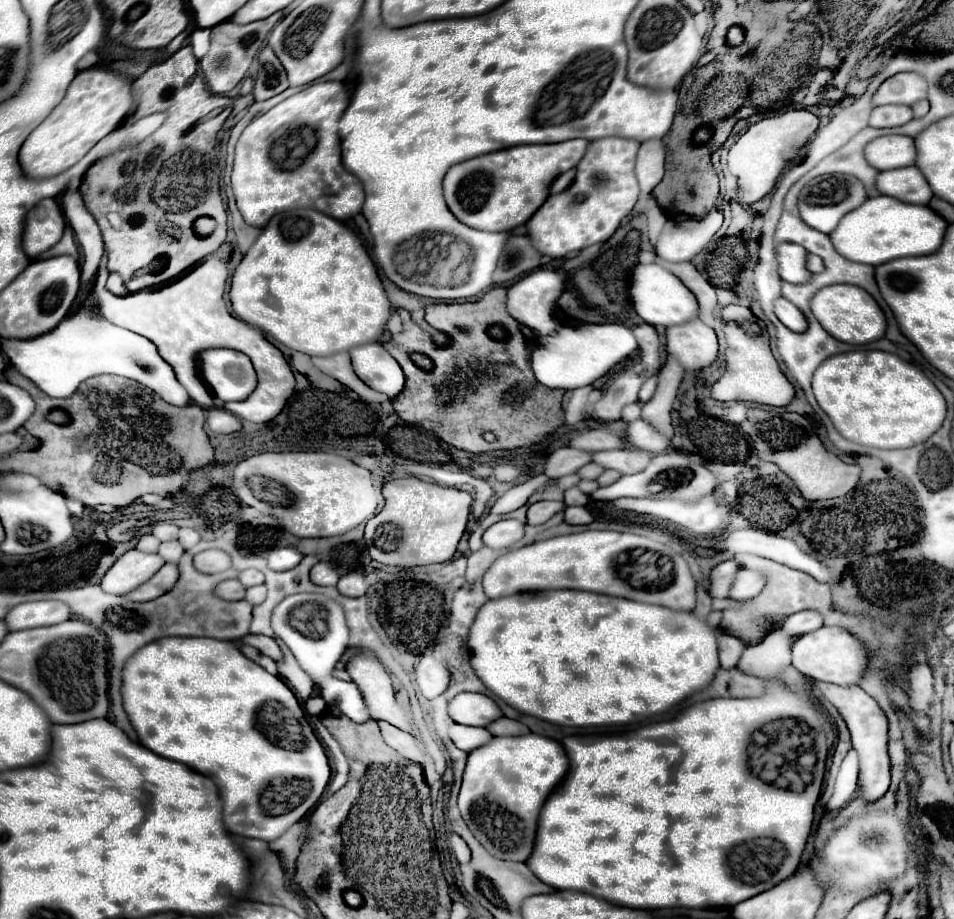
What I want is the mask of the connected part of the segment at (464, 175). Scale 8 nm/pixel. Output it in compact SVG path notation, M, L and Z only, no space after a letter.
M565 140L561 144L525 144L455 164L445 180L443 192L449 210L459 222L487 232L505 232L525 224L545 202L551 182L577 166L587 150L587 140Z

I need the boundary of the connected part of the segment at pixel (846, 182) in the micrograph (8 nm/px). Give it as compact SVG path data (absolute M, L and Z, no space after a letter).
M823 174L813 178L799 194L799 214L803 222L823 234L831 234L833 228L839 224L839 220L853 208L861 206L861 202L867 200L867 192L863 184L855 176L847 174Z

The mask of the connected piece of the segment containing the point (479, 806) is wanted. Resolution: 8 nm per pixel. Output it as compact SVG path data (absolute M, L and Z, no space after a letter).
M539 734L493 738L467 758L459 792L461 816L489 854L501 860L525 862L533 850L539 810L567 774L567 768L569 760L563 746L551 738Z

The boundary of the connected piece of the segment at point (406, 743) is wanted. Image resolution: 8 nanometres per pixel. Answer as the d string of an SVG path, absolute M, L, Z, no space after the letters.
M383 720L379 722L379 728L381 728L381 734L383 734L383 740L393 750L397 750L403 758L407 758L411 762L417 762L417 764L423 764L425 762L423 746L421 746L421 742L415 736L411 736L407 732L391 726L389 722L383 722Z

